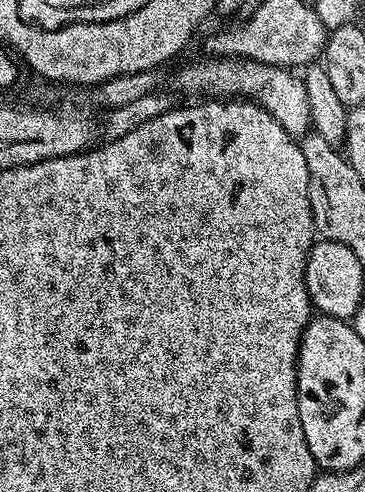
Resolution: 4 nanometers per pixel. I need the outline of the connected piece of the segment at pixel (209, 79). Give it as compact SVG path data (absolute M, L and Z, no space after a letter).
M211 57L207 61L191 61L183 65L171 77L170 88L176 94L188 93L191 99L199 99L202 93L211 99L246 99L265 110L290 137L306 138L311 129L309 95L305 95L303 78L298 72L282 69L280 65L266 65L244 57Z

